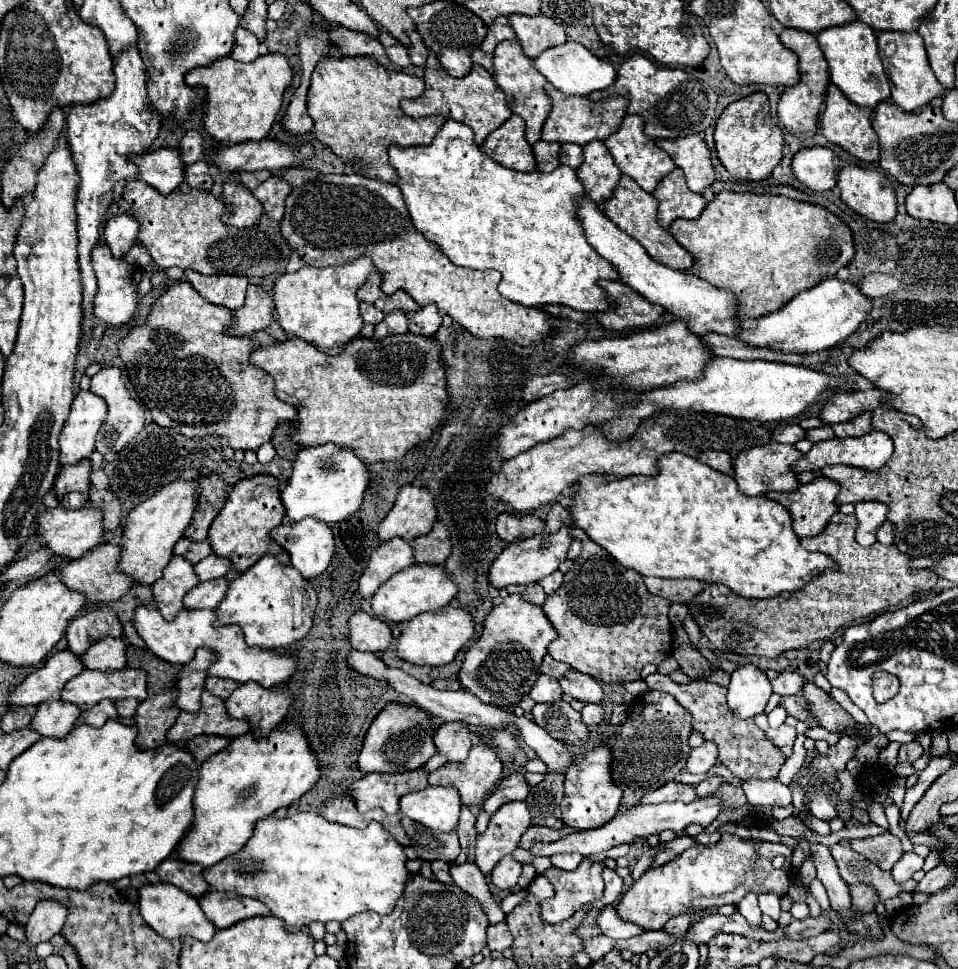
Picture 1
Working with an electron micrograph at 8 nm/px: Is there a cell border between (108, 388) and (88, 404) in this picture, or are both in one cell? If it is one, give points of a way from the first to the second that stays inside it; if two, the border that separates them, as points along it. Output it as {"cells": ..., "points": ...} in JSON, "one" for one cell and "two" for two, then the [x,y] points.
{"cells":"two","points":[[90,390],[93,394],[104,398],[108,404],[108,414],[105,416],[104,424],[96,437],[95,450]]}

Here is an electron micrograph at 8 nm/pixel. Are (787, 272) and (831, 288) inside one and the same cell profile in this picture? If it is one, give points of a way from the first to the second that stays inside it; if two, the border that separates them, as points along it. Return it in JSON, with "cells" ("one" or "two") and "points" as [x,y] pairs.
{"cells":"two","points":[[759,319],[764,317],[764,315],[770,315],[770,313],[779,311],[798,293],[811,289],[818,285],[818,283],[836,276]]}

